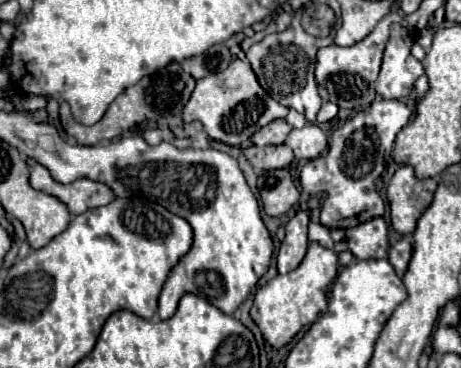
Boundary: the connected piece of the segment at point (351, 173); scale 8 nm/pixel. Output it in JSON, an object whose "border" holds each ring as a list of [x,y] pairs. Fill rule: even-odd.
{"border":[[[375,99],[367,111],[357,113],[351,121],[339,127],[329,141],[325,155],[311,159],[303,165],[299,181],[303,191],[327,193],[327,199],[321,207],[321,225],[333,229],[349,229],[357,223],[365,223],[373,217],[381,217],[385,203],[375,189],[375,181],[385,169],[385,159],[391,153],[395,135],[409,123],[411,109],[393,99]]]}

